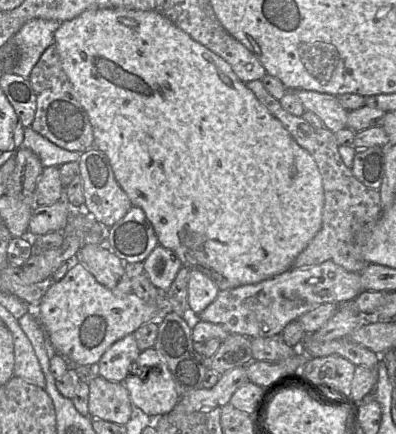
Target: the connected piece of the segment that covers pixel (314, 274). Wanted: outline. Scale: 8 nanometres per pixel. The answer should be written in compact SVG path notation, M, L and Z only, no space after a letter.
M327 260L319 265L291 268L256 284L219 290L216 299L197 315L197 319L219 324L229 333L250 339L271 337L281 334L286 325L321 304L347 303L364 291L360 273L349 272Z

